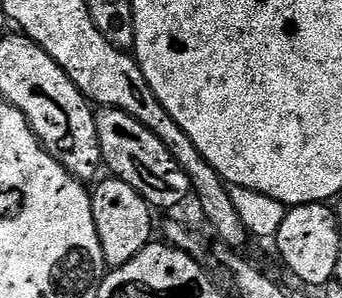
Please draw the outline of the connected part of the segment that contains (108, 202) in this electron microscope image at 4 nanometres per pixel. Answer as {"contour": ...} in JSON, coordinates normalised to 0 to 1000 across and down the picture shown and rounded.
{"contour":[[[307,594],[284,621],[284,631],[269,631],[266,664],[278,768],[289,782],[289,822],[307,852],[307,889],[319,903],[357,896],[371,889],[371,876],[383,876],[421,829],[436,826],[450,799],[450,711],[442,705],[436,678],[406,648],[395,648],[395,634],[383,634],[383,621],[371,621],[371,607]]]}

